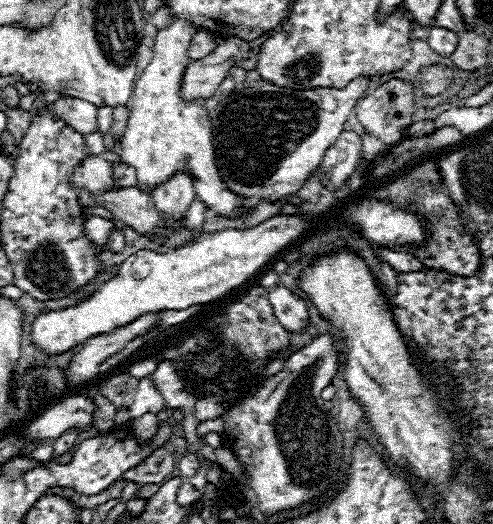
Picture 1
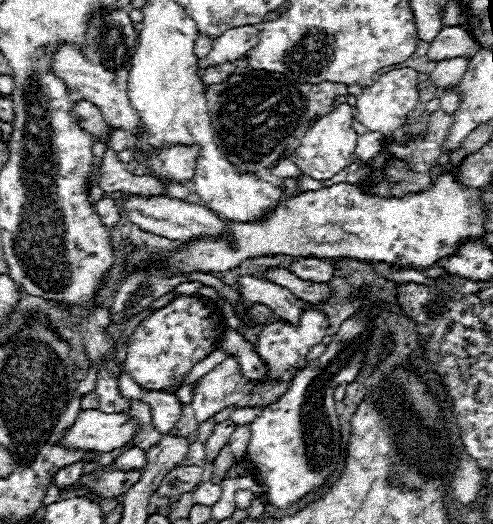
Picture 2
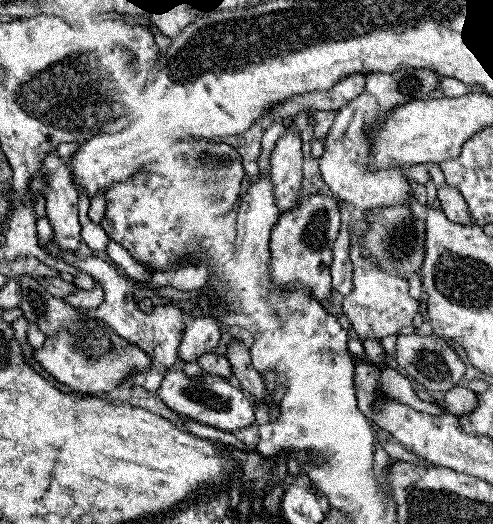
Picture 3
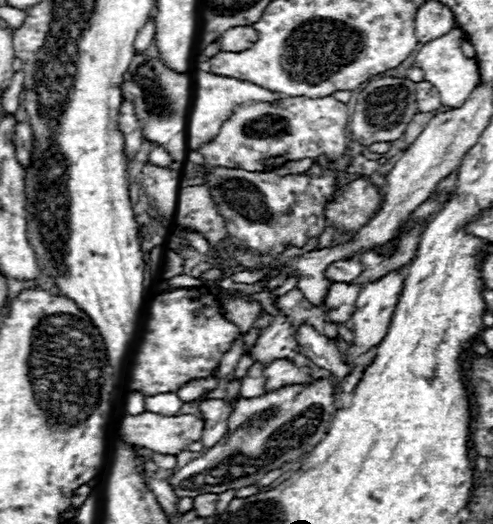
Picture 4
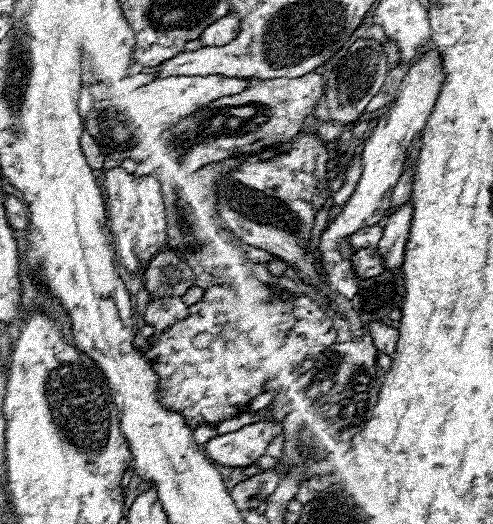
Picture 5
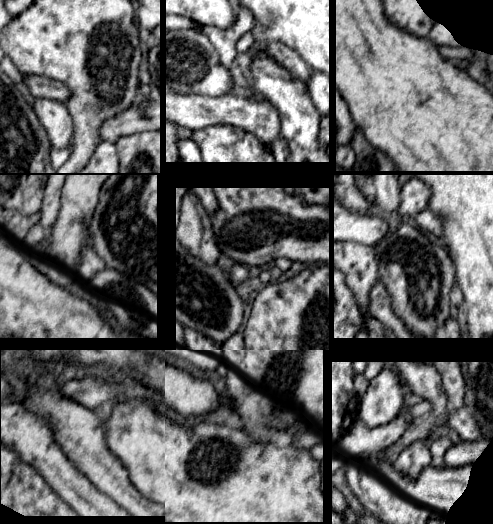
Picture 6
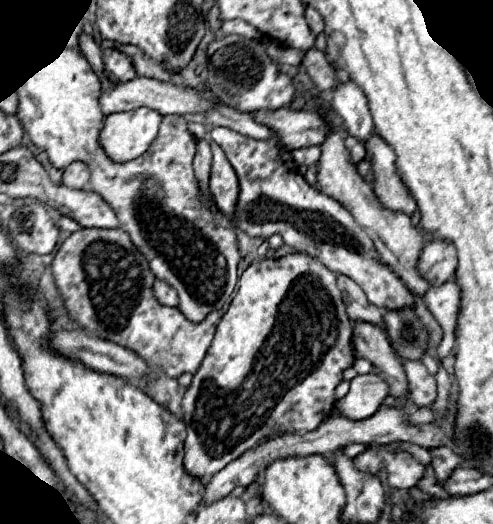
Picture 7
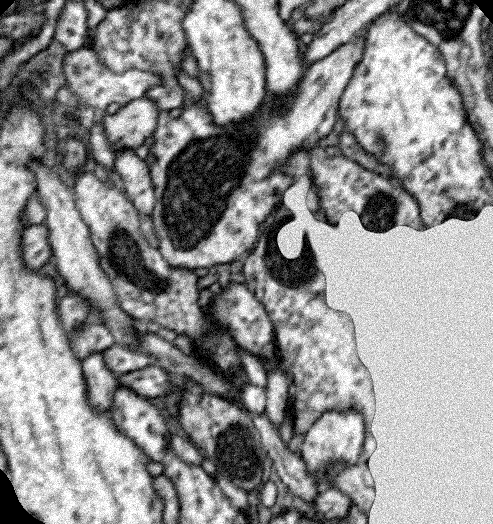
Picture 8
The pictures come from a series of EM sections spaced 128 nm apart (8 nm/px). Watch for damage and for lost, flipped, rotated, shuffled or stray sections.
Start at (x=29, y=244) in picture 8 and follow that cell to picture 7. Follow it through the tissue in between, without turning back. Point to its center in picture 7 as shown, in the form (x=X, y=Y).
(x=438, y=263)

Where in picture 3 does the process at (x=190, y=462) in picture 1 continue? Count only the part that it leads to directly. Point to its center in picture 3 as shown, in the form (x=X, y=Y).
(x=10, y=297)

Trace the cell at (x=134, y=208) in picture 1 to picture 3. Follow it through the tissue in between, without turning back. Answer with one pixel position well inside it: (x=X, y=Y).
(x=258, y=214)

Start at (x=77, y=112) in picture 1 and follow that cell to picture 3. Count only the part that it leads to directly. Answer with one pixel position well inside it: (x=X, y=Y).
(x=350, y=87)

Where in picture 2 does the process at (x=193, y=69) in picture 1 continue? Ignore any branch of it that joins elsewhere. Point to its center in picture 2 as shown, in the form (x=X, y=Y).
(x=236, y=43)

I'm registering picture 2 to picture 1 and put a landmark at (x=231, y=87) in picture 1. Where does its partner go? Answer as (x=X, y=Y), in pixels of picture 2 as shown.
(x=229, y=74)

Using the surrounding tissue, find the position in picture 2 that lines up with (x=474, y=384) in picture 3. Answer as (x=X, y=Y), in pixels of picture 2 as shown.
(x=425, y=68)

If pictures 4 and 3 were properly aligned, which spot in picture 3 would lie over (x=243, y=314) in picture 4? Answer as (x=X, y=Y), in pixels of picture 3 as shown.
(x=199, y=289)

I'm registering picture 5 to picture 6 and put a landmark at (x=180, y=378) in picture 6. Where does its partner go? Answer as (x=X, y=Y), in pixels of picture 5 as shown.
(x=109, y=304)

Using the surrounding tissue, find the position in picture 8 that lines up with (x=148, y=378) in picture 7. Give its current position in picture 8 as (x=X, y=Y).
(x=361, y=154)

